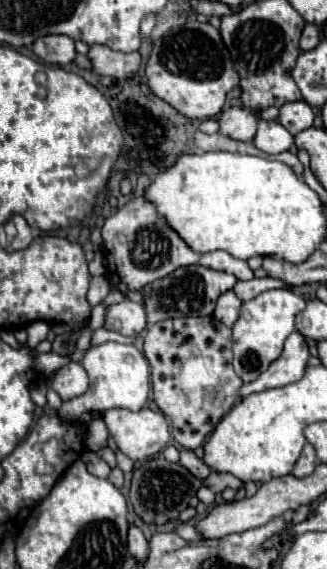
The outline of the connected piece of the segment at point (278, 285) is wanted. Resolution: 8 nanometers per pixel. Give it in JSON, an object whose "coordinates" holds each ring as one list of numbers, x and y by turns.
{"coordinates":[[265,277,265,279,237,281,237,285,233,287,233,293,235,293,241,301,251,301,251,299,255,299,259,293,263,293,263,291,267,291,267,289,293,289,293,287,287,285,287,283,283,283,281,279]]}

